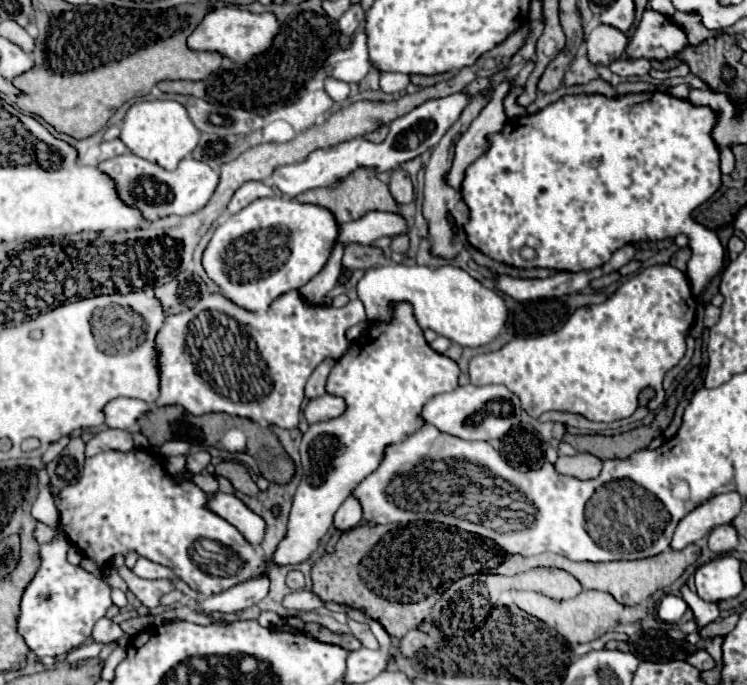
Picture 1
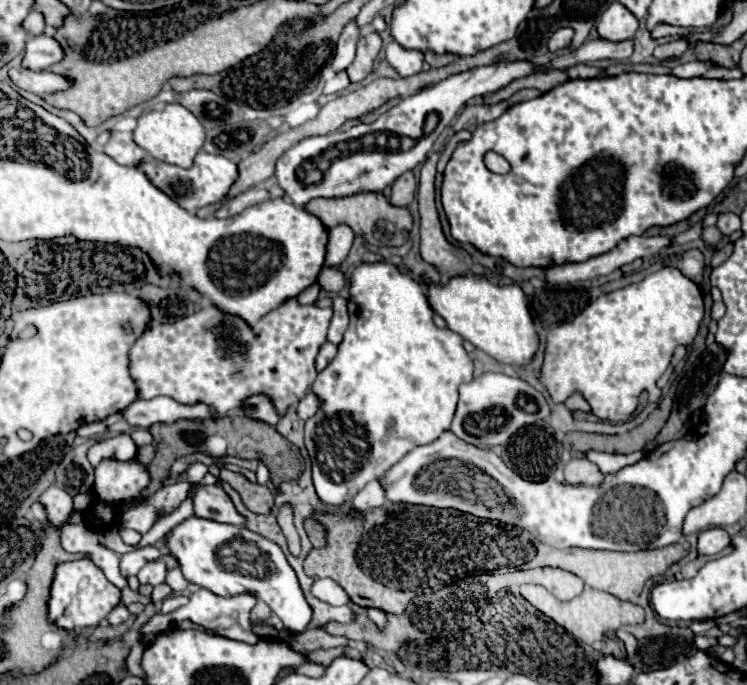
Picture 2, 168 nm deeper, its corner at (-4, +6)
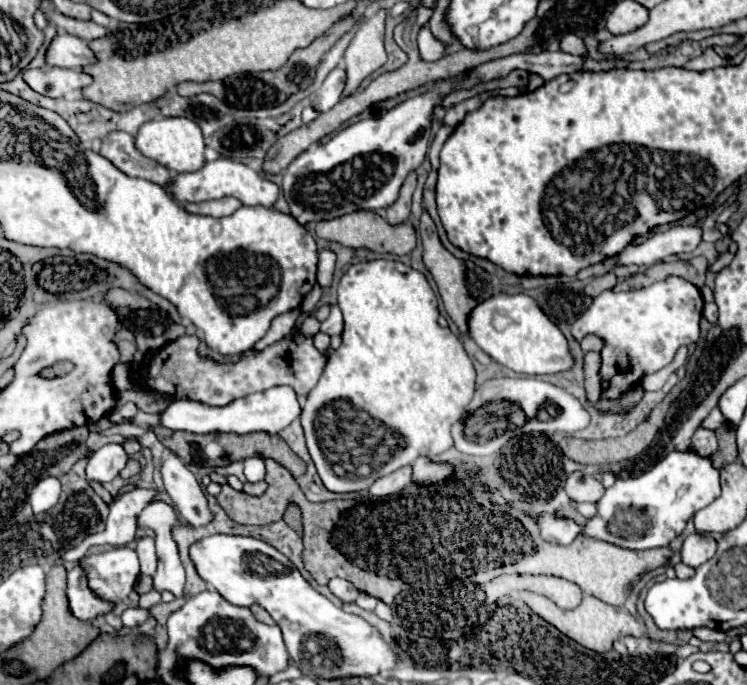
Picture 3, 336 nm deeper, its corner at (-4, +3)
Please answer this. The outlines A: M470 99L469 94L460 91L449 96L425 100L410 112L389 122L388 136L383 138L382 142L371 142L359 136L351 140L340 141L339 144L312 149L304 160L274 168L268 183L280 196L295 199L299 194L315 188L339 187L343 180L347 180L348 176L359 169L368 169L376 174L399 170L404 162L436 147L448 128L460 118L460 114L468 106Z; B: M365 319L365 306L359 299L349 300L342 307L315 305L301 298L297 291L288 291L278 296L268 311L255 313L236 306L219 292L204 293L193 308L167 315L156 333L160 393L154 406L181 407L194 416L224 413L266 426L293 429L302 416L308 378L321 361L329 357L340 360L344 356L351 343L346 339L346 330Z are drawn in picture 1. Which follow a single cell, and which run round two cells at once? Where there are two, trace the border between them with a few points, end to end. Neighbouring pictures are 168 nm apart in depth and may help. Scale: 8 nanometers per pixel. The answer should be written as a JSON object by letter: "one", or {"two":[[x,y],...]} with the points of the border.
{"A":"one","B":"one"}

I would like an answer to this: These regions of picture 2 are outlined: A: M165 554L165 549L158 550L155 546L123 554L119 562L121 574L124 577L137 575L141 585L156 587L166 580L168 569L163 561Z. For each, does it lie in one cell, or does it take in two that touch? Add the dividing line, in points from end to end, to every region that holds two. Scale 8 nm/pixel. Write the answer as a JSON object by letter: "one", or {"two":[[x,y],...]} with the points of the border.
{"A":{"two":[[162,560],[148,561],[137,572],[137,575]]}}

